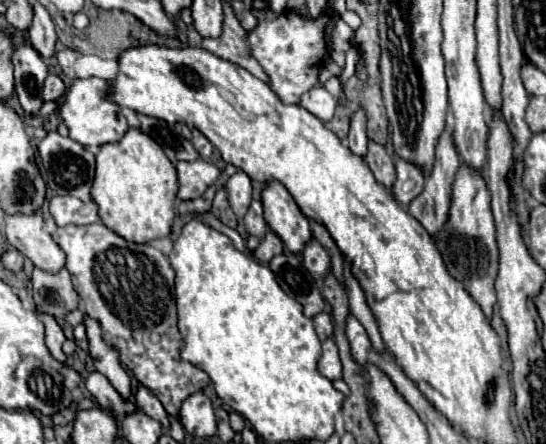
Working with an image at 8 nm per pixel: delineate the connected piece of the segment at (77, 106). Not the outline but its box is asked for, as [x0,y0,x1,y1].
[58,77,130,147]

